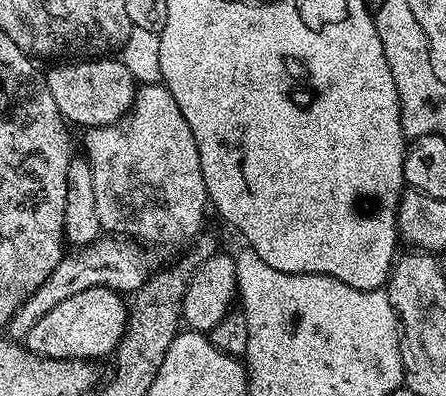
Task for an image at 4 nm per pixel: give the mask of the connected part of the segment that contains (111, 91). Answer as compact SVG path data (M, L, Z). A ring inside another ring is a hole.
M114 56L93 60L78 60L73 64L58 64L55 70L45 71L48 89L56 100L56 108L81 128L112 126L134 105L136 83L132 72Z

